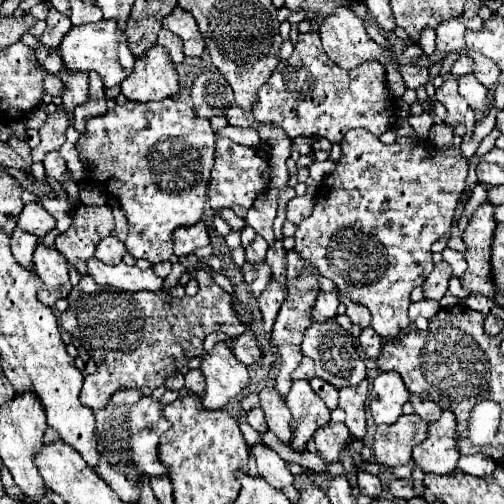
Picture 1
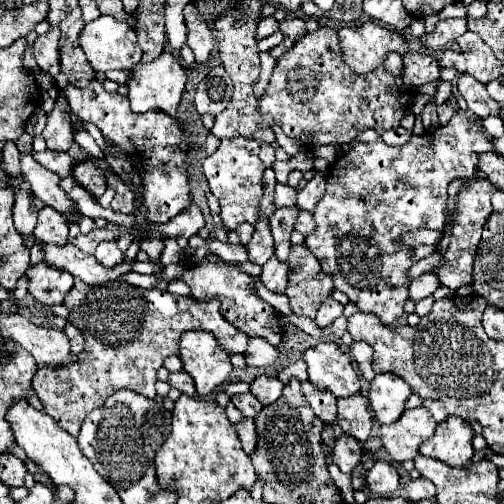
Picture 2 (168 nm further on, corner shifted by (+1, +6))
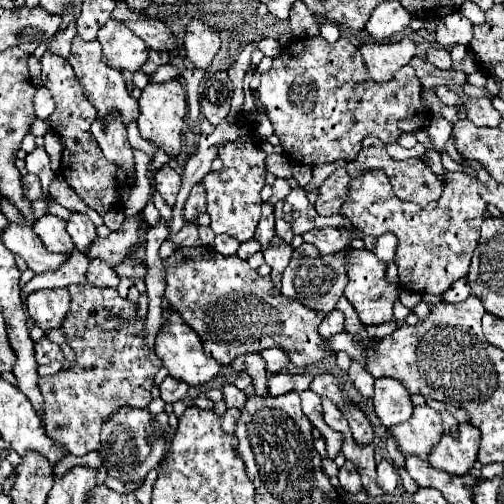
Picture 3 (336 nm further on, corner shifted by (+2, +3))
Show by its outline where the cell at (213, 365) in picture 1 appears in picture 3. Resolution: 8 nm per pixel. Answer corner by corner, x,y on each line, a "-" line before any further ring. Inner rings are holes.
176,311
170,315
166,329
162,333
158,333
158,337
156,337
156,355
160,357
162,365
168,369
168,373
174,379
188,383
190,387
202,387
208,381
212,381
214,377
218,377
222,371
222,365
218,365
218,361
214,361
214,357
208,357
202,351
202,339
192,329
188,329
188,325
182,321
180,313
176,313

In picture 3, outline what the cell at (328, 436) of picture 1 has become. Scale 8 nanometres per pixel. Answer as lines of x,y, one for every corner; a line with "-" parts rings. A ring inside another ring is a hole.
346,461
340,471
338,471
338,479
340,479
340,485
348,491
348,493
358,493
362,489
362,481
358,477
358,469
354,469
354,463
352,461

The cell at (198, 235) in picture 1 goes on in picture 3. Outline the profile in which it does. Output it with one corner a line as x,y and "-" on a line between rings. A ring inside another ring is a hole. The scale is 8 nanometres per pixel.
194,185
194,189
190,191
190,197
186,199
184,205
184,219
186,223
198,223
198,215
206,211
206,191
202,185

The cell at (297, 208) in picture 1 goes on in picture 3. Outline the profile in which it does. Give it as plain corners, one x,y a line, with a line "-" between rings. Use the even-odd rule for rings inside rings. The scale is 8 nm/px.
276,179
274,185
272,185
272,189
274,189
274,193
268,199
270,205
276,205
276,201
282,201
282,197
286,197
286,193
290,193
290,185
288,185
286,179

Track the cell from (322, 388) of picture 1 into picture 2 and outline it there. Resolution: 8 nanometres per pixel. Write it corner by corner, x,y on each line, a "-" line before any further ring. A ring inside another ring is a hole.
309,380
301,382
301,390
309,406
315,410
317,418
321,418
325,426
333,426
337,422
337,398
331,398
331,394
323,394
323,390
315,390

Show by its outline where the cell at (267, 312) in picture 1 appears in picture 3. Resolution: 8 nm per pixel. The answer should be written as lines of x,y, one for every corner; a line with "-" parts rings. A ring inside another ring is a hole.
274,237
274,241
262,251
264,253
264,259
266,263
272,267
272,281
276,287
280,287
280,277
284,273
284,269
288,267
288,261
290,261
290,255
292,255
292,247
282,243
278,237

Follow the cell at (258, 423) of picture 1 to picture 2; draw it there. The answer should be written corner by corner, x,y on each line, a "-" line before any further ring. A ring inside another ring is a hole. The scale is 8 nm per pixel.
251,392
231,396
231,402
235,404
235,408
241,410
243,416
249,416
249,418
255,418
255,414
261,410
261,402

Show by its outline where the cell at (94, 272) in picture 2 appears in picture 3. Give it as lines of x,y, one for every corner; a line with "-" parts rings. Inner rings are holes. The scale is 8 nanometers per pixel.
18,223
8,225
8,229
2,233
2,243
14,255
20,255
34,273
56,271
70,259
62,257
62,253
50,253
36,237
32,227
22,227

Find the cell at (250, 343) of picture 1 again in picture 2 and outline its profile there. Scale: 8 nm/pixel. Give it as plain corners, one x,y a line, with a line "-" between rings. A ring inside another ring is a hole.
249,338
249,350
245,354
247,366
271,366
279,358
279,350
273,348
265,338

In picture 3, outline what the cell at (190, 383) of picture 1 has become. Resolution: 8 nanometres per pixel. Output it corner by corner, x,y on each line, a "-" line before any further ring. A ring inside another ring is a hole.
170,375
160,383
160,399
166,403
174,403
178,399
184,399
188,393
188,385
184,381
172,379

